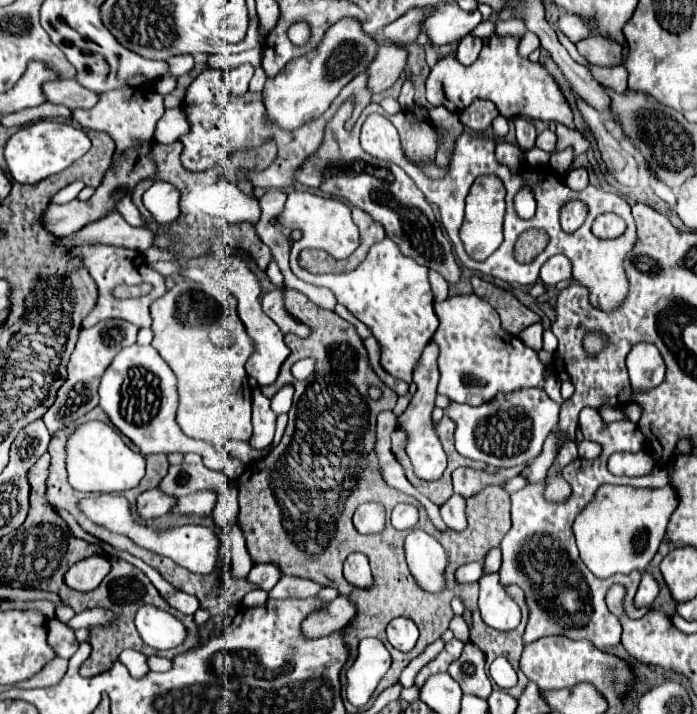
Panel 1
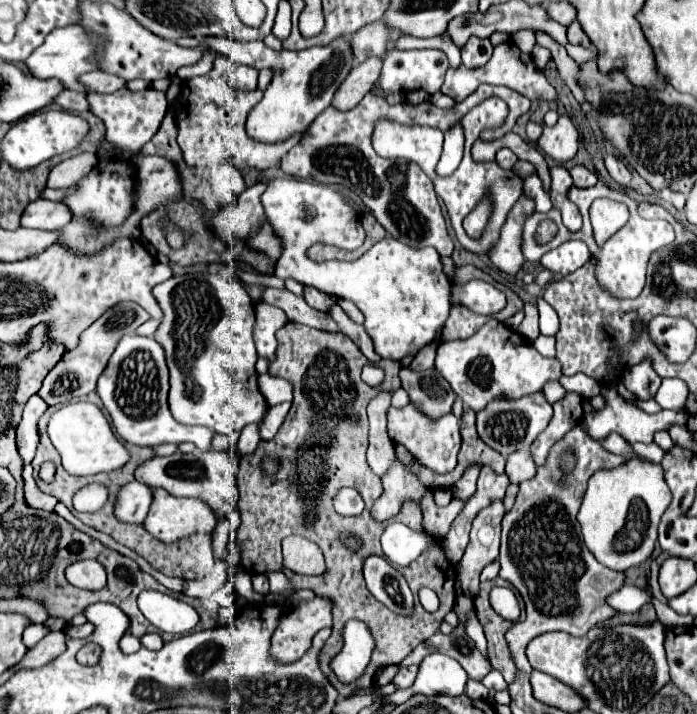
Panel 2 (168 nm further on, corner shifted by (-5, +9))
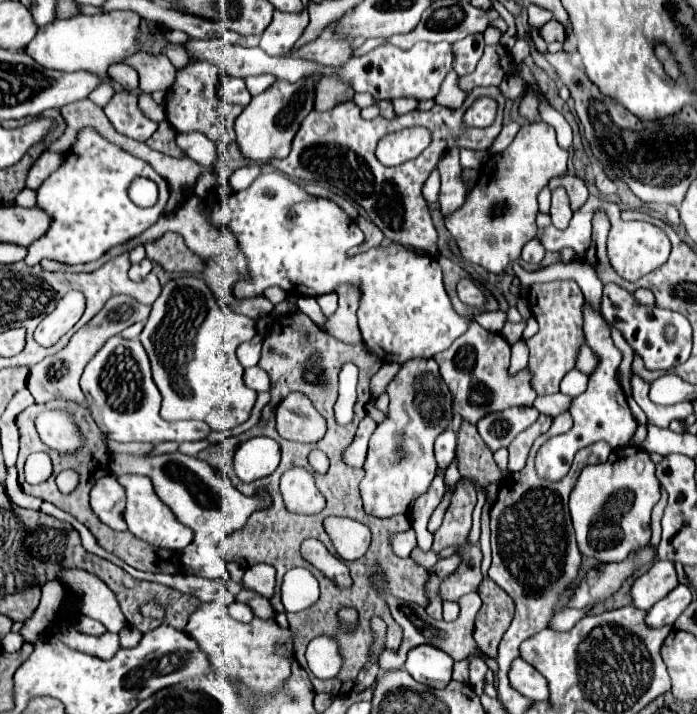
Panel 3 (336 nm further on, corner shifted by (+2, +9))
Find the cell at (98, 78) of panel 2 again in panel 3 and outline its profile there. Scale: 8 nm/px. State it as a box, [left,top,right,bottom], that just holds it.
[108,64,138,92]

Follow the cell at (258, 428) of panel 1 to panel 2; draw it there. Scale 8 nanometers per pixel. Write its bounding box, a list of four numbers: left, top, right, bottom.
[237,422,261,456]

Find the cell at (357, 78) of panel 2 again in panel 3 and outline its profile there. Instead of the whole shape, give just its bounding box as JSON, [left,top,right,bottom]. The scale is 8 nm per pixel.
[314,76,354,112]

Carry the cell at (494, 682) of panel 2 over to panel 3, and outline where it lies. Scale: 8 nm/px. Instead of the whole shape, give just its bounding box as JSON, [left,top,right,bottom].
[466,656,488,696]

